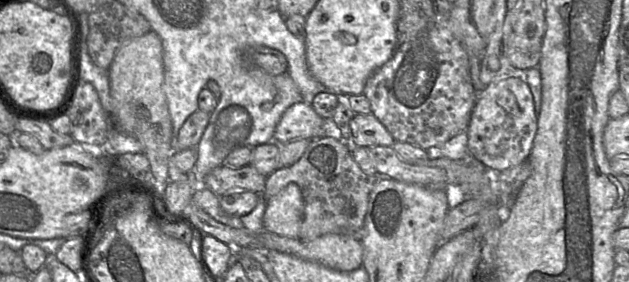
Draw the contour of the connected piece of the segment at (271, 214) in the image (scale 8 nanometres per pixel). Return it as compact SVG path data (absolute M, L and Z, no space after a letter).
M290 183L267 199L263 228L280 236L299 238L303 216L304 199L301 189L297 184Z

